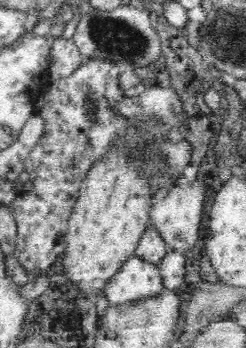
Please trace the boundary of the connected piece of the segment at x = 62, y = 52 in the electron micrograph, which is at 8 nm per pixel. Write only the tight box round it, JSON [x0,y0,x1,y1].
[48,35,84,80]

